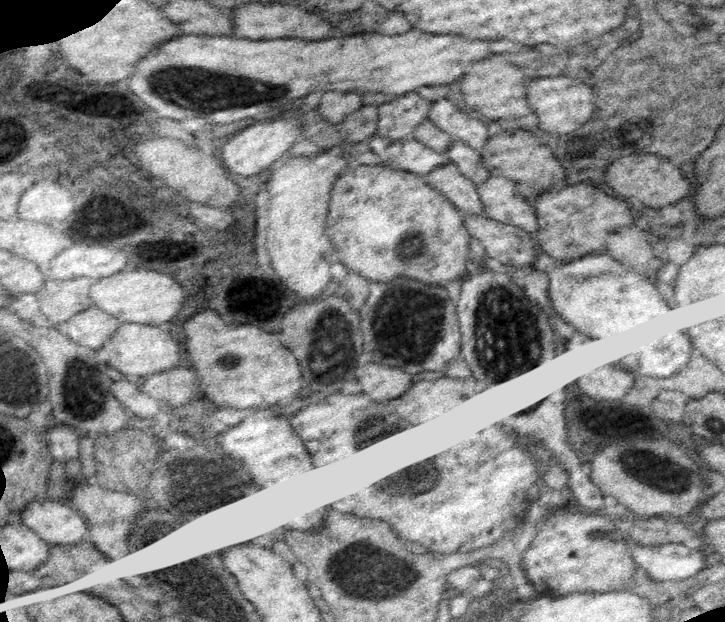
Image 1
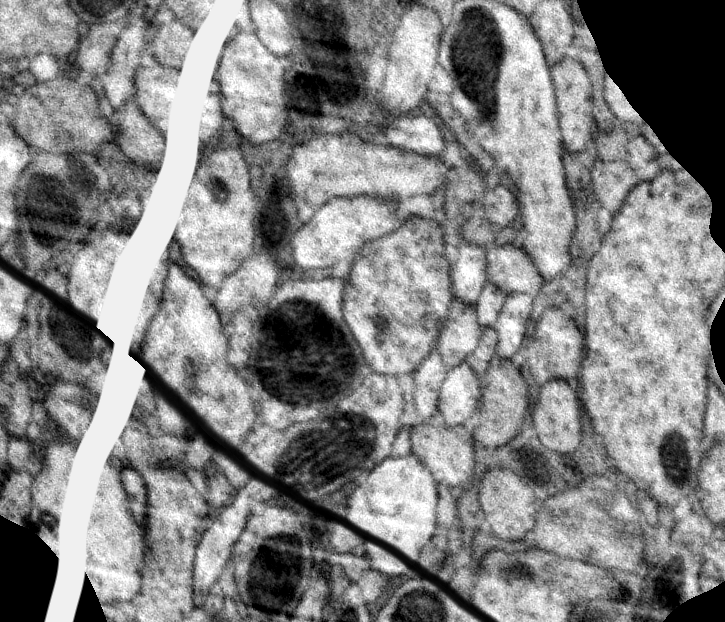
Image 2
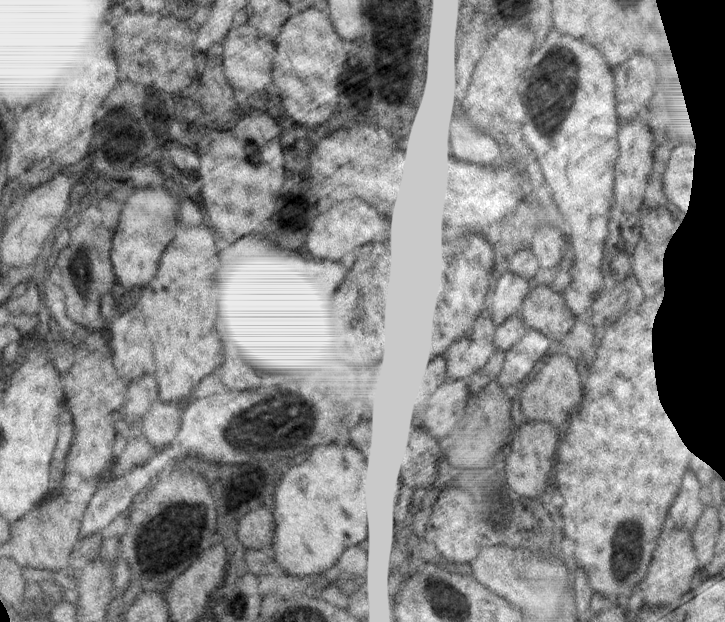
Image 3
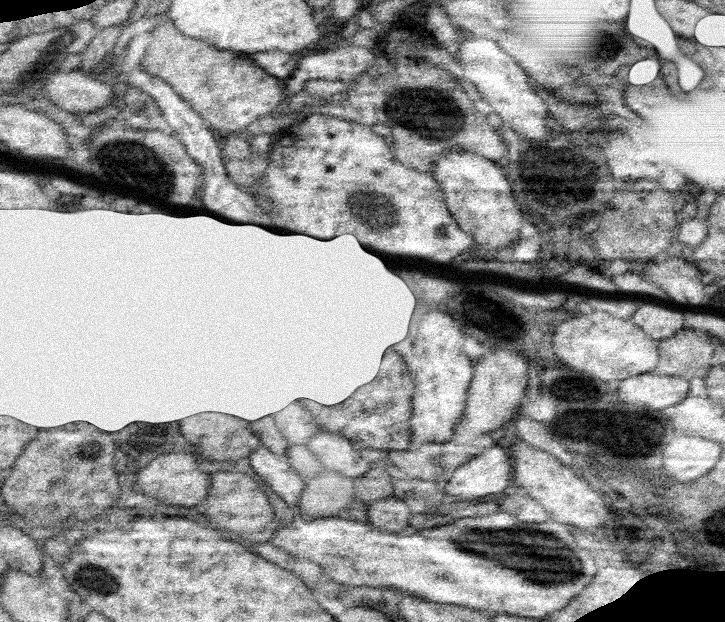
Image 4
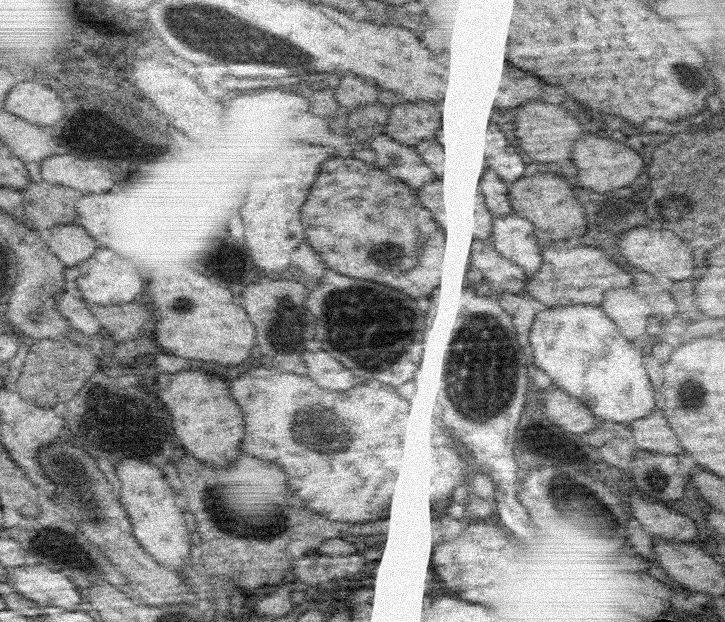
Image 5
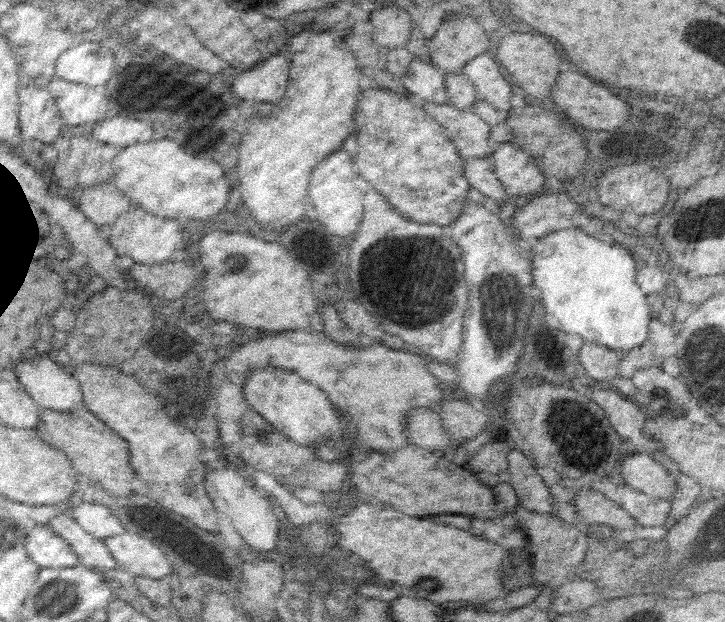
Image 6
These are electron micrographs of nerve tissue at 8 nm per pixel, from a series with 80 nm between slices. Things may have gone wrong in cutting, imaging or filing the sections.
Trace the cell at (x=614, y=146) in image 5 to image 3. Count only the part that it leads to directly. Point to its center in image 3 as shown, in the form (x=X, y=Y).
(x=527, y=469)

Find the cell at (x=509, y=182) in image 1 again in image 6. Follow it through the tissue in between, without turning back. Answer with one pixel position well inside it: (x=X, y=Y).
(x=519, y=174)

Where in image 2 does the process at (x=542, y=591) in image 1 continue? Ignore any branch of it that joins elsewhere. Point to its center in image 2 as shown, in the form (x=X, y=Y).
(x=176, y=515)

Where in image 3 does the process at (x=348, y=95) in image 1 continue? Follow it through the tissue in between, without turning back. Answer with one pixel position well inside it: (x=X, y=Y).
(x=549, y=247)

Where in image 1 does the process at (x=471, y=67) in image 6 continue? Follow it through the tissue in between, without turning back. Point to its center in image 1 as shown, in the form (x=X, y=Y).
(x=459, y=125)

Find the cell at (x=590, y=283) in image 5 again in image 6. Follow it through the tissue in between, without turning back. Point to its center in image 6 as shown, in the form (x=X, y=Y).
(x=552, y=210)

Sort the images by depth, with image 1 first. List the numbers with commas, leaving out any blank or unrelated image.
1, 5, 4, 2, 3, 6

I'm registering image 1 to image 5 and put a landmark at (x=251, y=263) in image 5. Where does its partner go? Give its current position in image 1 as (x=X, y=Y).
(x=292, y=297)

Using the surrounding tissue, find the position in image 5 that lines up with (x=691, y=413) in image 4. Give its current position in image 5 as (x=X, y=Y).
(x=36, y=146)

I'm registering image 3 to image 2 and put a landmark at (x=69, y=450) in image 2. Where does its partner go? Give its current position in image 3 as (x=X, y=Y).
(x=41, y=387)

